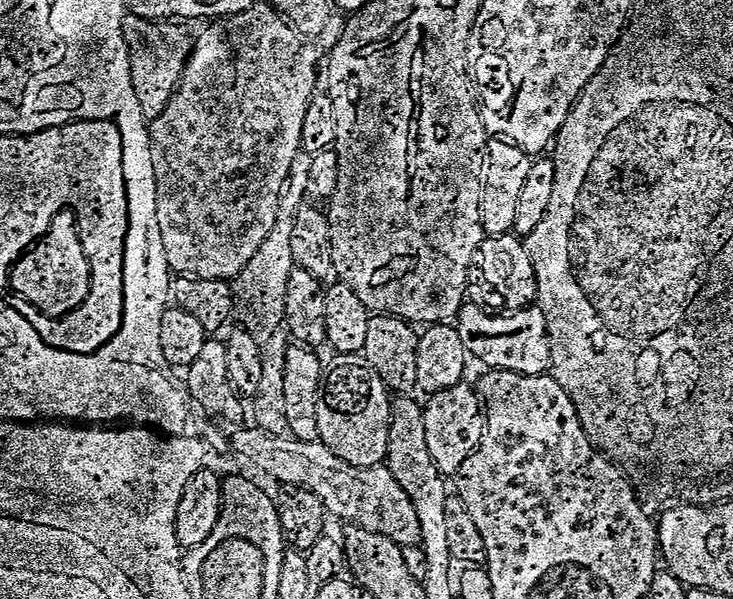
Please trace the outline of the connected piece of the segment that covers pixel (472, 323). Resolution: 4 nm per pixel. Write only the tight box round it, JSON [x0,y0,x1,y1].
[454,302,548,373]

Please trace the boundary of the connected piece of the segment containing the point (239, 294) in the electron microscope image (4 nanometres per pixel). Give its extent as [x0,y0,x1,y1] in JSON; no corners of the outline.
[230,159,312,334]

